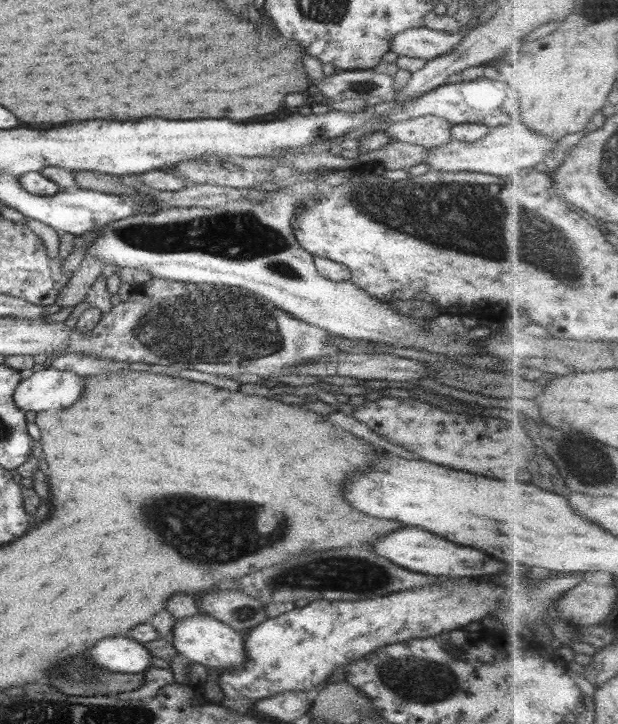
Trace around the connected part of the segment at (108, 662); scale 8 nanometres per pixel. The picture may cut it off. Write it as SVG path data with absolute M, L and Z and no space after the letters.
M126 636L100 640L90 658L104 670L140 674L150 668L153 656L142 643Z

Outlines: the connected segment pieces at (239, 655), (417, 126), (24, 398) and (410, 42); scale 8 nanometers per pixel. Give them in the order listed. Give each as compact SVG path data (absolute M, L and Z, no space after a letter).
M199 612L190 616L190 618L177 619L172 627L174 627L174 630L172 630L170 636L173 638L174 648L194 664L218 668L221 672L224 670L240 670L246 664L245 634L230 628L217 618Z
M432 115L410 118L390 123L384 130L391 140L423 146L425 149L438 148L452 140L450 127L453 124Z
M48 367L47 369L40 370L28 378L28 380L22 380L19 386L14 392L14 403L20 410L44 412L44 410L60 410L60 408L70 408L82 394L82 378L72 374L72 372L66 370L56 370L54 367Z
M424 26L409 28L400 32L392 40L390 51L396 52L398 56L410 56L410 58L422 58L422 60L432 60L440 55L454 50L460 45L463 37L470 33L472 27L466 27L461 32L451 34L450 32L437 32L429 30Z

